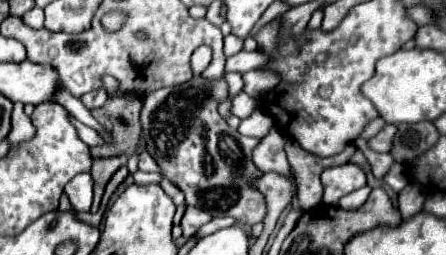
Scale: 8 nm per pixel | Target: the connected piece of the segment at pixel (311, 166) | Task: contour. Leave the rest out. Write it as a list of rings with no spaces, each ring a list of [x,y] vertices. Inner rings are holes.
[[[293,139],[287,141],[285,145],[285,153],[289,159],[289,165],[293,169],[293,175],[297,179],[297,187],[301,189],[299,193],[299,201],[303,209],[313,209],[321,203],[323,197],[323,185],[319,181],[319,175],[323,169],[333,167],[333,165],[343,165],[351,159],[351,155],[357,151],[357,147],[351,143],[343,153],[333,155],[333,157],[313,157],[309,155],[299,143],[295,143]]]

